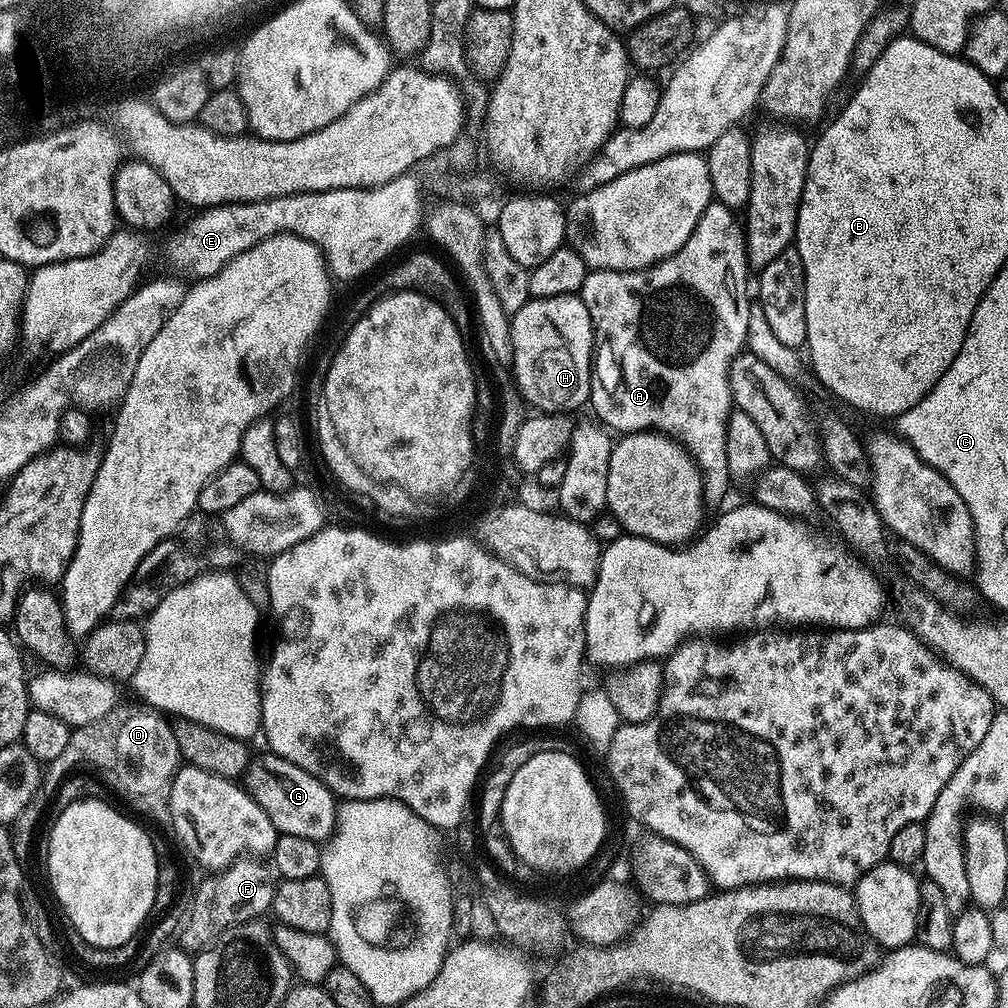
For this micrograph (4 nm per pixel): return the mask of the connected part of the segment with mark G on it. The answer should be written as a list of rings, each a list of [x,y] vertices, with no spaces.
[[[265,754],[265,756],[256,756],[248,761],[247,771],[242,776],[242,784],[248,795],[266,810],[270,822],[276,827],[279,835],[298,834],[298,838],[310,838],[317,842],[327,841],[332,835],[336,824],[336,810],[338,807],[337,797],[332,795],[332,791],[326,787],[314,774],[306,774],[294,762],[286,762],[286,758]]]

